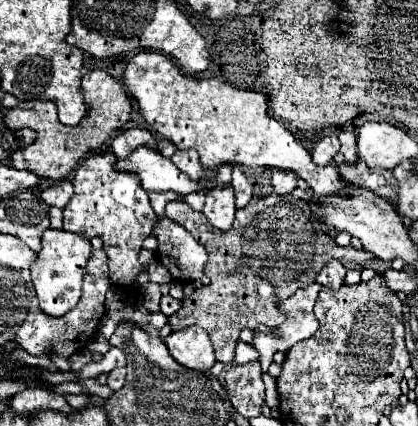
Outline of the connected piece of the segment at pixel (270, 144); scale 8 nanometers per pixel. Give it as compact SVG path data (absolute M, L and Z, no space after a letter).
M139 52L131 58L125 70L125 86L139 102L139 110L149 124L149 128L159 136L173 142L177 148L195 148L199 152L199 160L205 168L215 168L219 164L241 164L241 166L265 166L295 172L299 178L307 180L309 188L317 196L327 196L327 192L335 194L337 188L347 188L343 180L339 180L339 172L333 166L317 166L311 160L311 152L305 150L299 142L295 142L295 130L287 128L283 122L277 122L267 114L267 98L255 90L239 90L227 82L217 78L199 80L179 70L179 66L161 52Z

